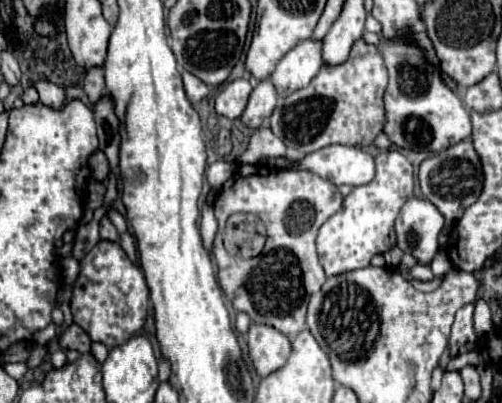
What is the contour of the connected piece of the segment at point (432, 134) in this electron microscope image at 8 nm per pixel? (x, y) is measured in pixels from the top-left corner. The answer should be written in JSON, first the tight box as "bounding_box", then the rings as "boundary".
{"bounding_box":[379,40,471,150],"boundary":[[[381,40],[379,52],[389,70],[389,86],[385,92],[387,124],[385,134],[389,140],[407,150],[445,150],[471,136],[471,120],[463,100],[445,86],[437,66],[425,62],[423,52],[405,40]]]}

